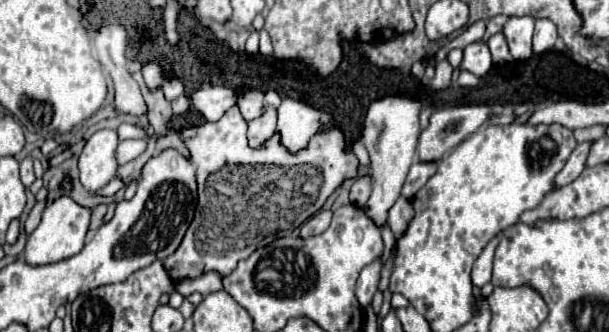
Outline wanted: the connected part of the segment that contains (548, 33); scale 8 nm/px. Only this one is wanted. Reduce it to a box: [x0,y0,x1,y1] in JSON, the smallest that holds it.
[532,18,558,54]

